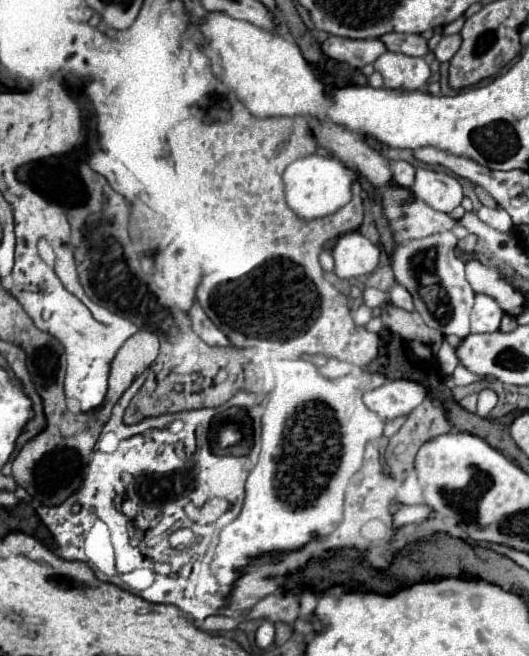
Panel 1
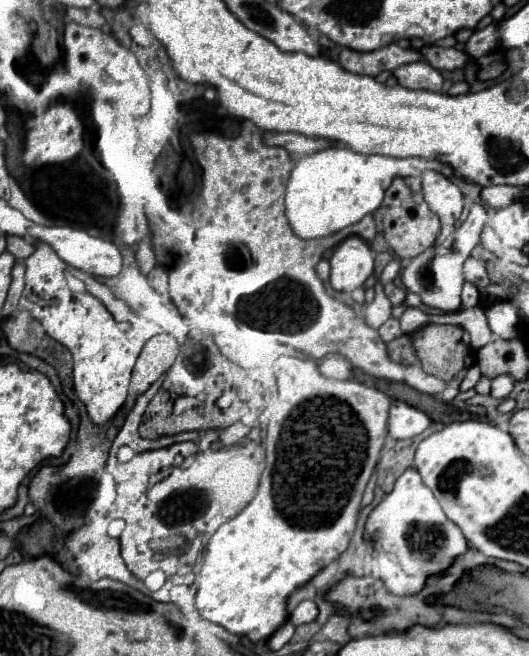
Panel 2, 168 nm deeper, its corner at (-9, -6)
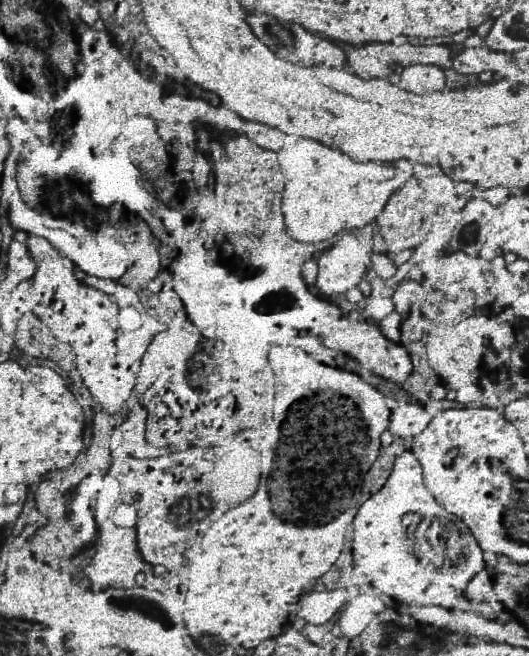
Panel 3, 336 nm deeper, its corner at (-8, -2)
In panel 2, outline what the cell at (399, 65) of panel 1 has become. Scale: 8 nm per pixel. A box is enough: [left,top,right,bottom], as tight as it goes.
[395,62,443,90]

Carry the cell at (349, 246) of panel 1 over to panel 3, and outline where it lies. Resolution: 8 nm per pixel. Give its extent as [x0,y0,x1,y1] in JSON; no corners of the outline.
[318,234,368,296]

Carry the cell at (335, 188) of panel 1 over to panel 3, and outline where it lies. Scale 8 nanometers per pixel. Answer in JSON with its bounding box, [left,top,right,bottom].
[278,138,414,242]

